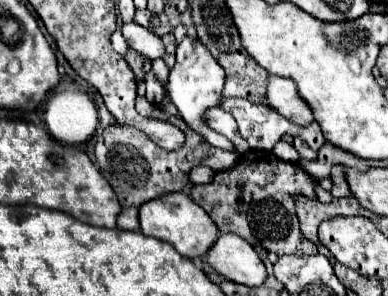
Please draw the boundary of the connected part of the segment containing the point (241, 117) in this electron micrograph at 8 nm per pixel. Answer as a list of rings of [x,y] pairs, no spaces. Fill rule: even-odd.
[[[224,98],[222,100],[222,110],[230,112],[234,116],[234,120],[238,122],[238,130],[242,134],[242,138],[250,144],[250,148],[262,148],[262,150],[272,150],[274,144],[278,140],[282,140],[284,134],[290,134],[290,136],[300,136],[304,138],[308,144],[324,144],[324,136],[320,132],[320,126],[316,122],[312,122],[310,126],[296,126],[296,124],[290,124],[286,118],[282,118],[278,112],[274,112],[272,108],[264,106],[264,104],[254,104],[254,102],[248,102],[246,98]]]

